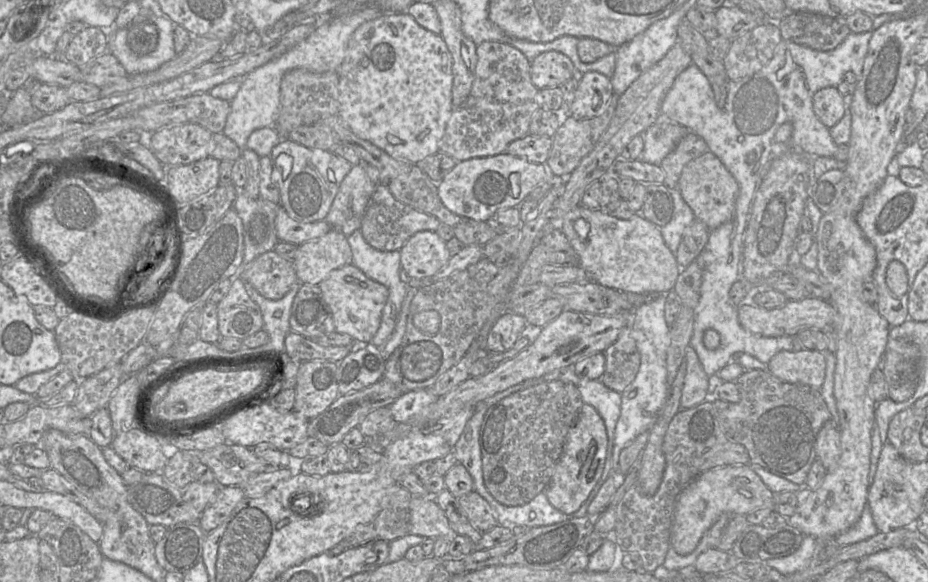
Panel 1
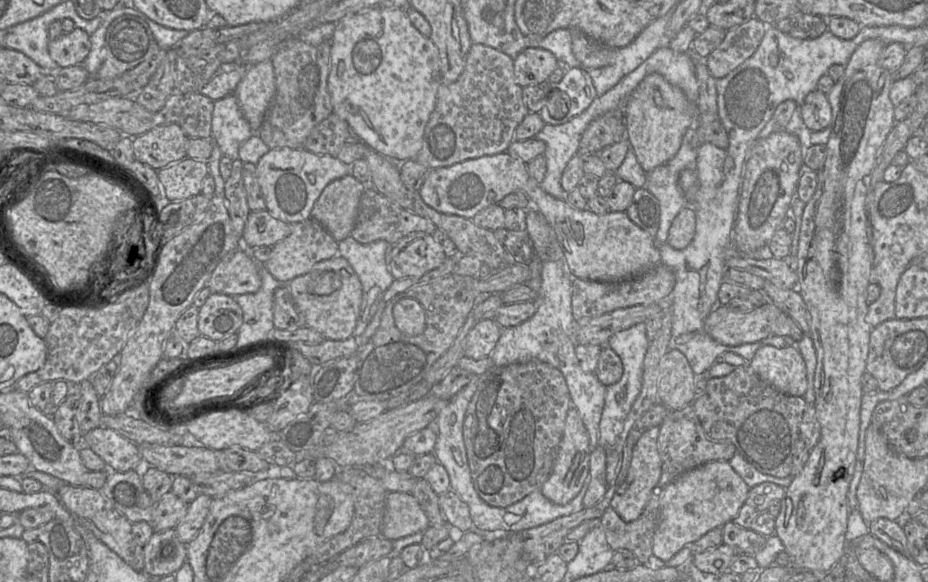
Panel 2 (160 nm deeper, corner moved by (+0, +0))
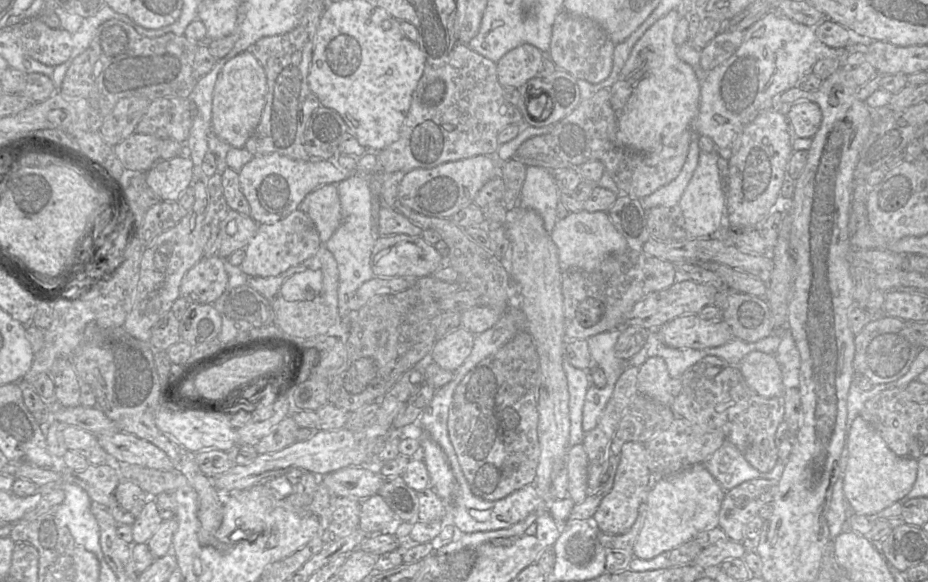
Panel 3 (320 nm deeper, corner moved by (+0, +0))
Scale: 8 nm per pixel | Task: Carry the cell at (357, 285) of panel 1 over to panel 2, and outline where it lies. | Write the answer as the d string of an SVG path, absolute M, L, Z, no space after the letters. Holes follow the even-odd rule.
M337 255L320 261L308 273L282 283L282 286L289 289L306 327L320 333L325 340L344 340L353 335L363 290L357 274L345 258Z

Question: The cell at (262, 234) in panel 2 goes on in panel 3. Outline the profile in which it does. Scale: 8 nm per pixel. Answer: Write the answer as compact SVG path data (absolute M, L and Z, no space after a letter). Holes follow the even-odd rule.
M229 209L219 224L215 256L226 259L231 253L245 249L258 227L259 224L249 215Z

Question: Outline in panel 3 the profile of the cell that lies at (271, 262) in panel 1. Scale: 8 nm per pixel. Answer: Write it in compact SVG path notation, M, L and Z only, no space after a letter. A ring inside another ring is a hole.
M217 256L203 257L183 276L180 297L199 304L213 304L228 287L224 260Z

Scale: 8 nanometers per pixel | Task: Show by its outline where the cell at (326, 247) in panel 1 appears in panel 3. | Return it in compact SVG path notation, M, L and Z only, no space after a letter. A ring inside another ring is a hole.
M297 209L274 224L259 225L255 236L244 249L245 257L239 268L248 276L277 276L314 256L321 245L314 222Z

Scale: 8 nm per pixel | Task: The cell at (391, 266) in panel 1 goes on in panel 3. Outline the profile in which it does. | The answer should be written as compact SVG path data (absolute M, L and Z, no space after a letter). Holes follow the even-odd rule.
M368 150L357 161L357 171L348 179L337 184L341 204L342 222L333 235L323 245L330 251L338 265L339 286L338 303L341 319L349 320L353 314L348 309L348 301L356 290L366 281L377 277L371 267L371 253L378 235L377 224L372 218L372 192L369 187L369 175L382 171L376 151Z

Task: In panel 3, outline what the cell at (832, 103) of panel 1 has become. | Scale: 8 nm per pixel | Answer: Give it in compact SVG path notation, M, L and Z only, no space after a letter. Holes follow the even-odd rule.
M808 100L791 103L792 107L786 118L798 138L812 139L820 128L822 111L820 107Z

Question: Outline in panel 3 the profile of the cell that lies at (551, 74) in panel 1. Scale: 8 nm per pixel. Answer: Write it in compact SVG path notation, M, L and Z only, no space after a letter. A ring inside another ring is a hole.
M531 44L513 48L496 62L499 83L519 88L539 74L543 57L544 53Z

